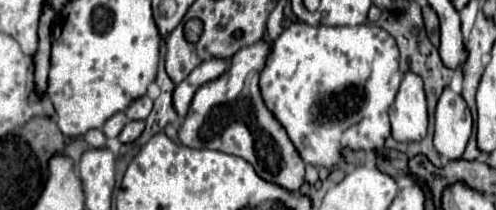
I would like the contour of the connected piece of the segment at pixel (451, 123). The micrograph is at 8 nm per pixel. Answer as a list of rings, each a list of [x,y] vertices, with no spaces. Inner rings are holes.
[[[446,87],[436,107],[434,147],[442,157],[458,161],[466,149],[470,135],[472,135],[470,109],[462,99],[462,95],[452,93],[452,89]]]

